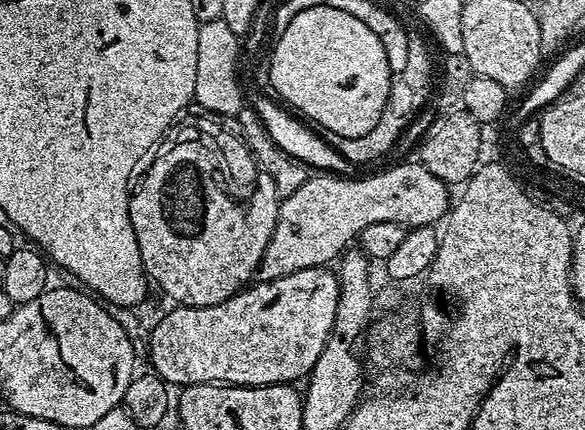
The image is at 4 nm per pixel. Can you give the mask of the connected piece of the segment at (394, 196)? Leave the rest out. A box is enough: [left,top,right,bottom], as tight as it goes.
[258,162,450,281]

